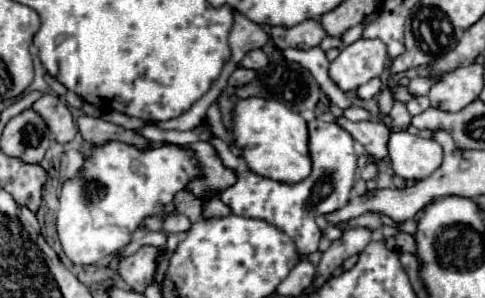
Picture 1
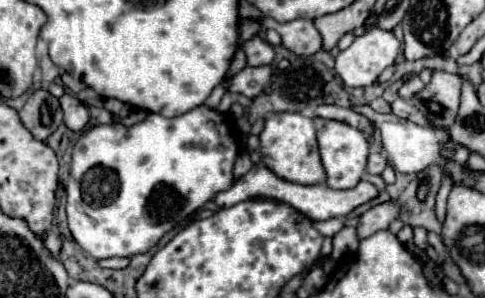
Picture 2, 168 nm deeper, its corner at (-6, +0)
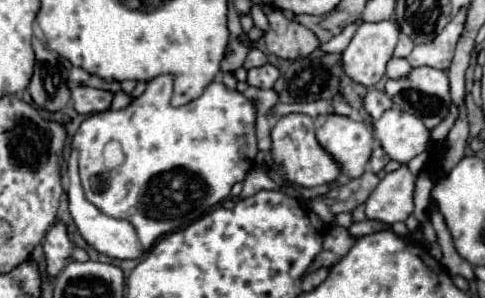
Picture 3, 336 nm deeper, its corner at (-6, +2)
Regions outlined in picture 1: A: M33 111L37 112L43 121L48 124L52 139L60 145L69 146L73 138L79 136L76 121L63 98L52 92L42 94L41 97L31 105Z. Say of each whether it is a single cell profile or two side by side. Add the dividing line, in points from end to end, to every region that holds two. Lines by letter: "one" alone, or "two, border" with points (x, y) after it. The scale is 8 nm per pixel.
A: one

